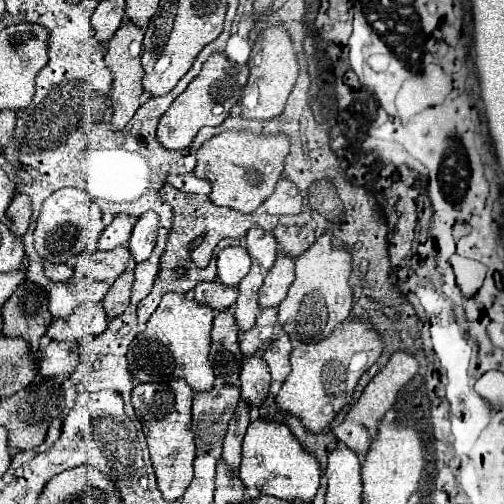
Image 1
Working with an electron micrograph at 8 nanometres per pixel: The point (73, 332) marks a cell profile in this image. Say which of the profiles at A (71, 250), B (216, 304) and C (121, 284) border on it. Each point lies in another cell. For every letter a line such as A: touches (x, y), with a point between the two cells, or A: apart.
A: apart
B: apart
C: touches (104, 310)

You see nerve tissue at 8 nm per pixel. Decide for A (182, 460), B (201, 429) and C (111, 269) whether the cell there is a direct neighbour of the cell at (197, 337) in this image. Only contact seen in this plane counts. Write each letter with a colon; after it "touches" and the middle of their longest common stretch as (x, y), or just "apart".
A: touches (168, 380)
B: touches (205, 391)
C: apart

